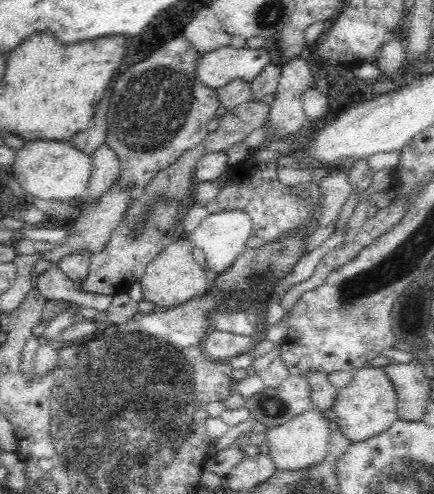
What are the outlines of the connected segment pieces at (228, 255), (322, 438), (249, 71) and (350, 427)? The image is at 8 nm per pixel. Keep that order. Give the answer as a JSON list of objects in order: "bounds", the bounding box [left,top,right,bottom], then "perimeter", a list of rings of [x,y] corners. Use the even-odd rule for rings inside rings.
[{"bounds":[188,210,253,277],"perimeter":[[[222,210],[216,214],[209,213],[200,222],[200,226],[196,226],[196,230],[189,235],[188,239],[202,249],[205,256],[206,270],[210,277],[215,277],[228,270],[232,266],[239,254],[246,249],[246,241],[249,239],[253,224],[249,214],[243,210]]]},{"bounds":[266,408,333,470],"perimeter":[[[313,408],[280,426],[267,427],[266,443],[272,464],[276,470],[304,470],[320,464],[327,453],[332,429],[333,419]]]},{"bounds":[197,46,274,90],"perimeter":[[[226,46],[201,54],[197,79],[214,90],[235,79],[250,83],[273,62],[274,55],[269,46],[258,49]]]},{"bounds":[332,367,398,443],"perimeter":[[[362,367],[352,375],[350,384],[339,390],[332,412],[335,428],[354,443],[388,430],[397,419],[398,405],[394,385],[382,367]]]}]

